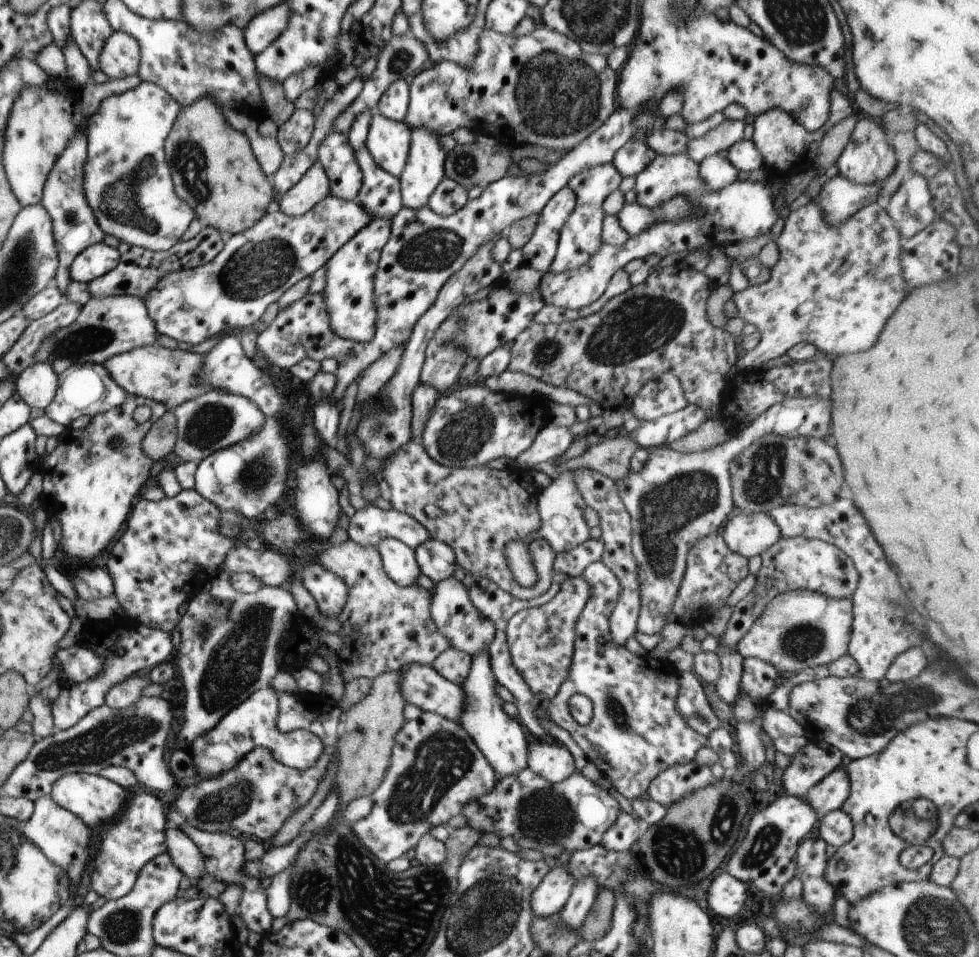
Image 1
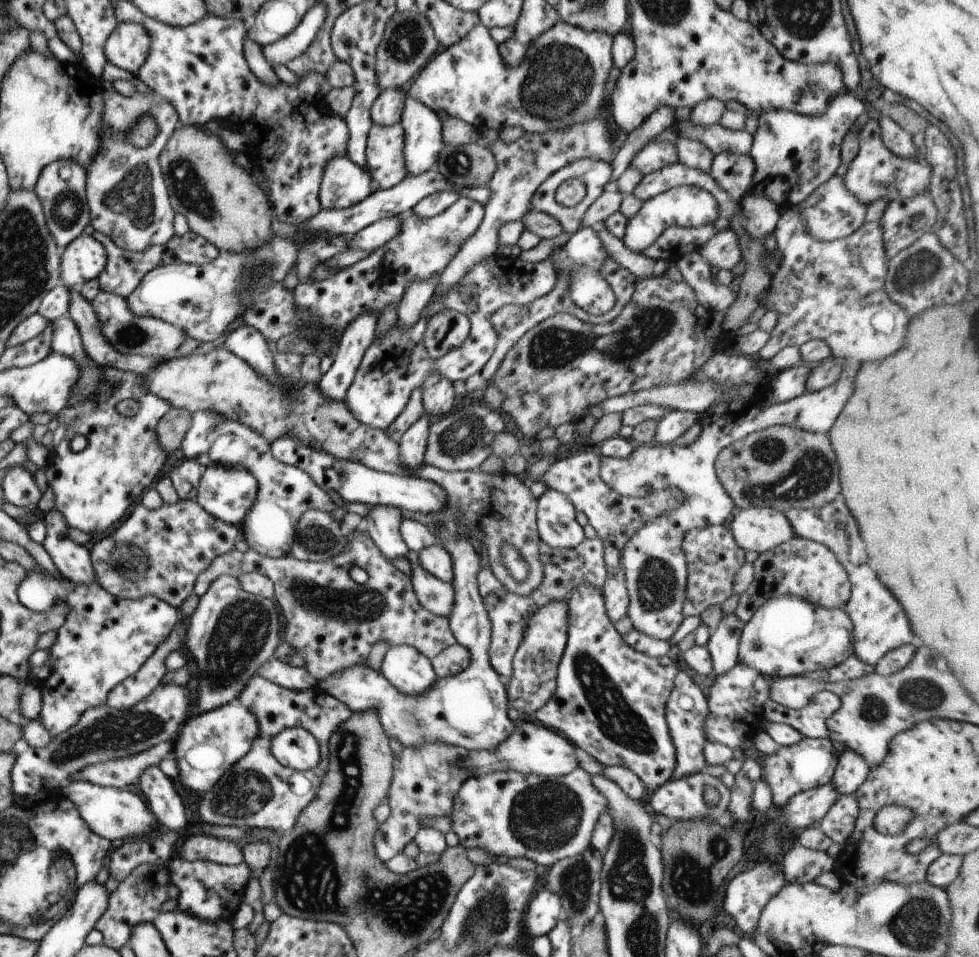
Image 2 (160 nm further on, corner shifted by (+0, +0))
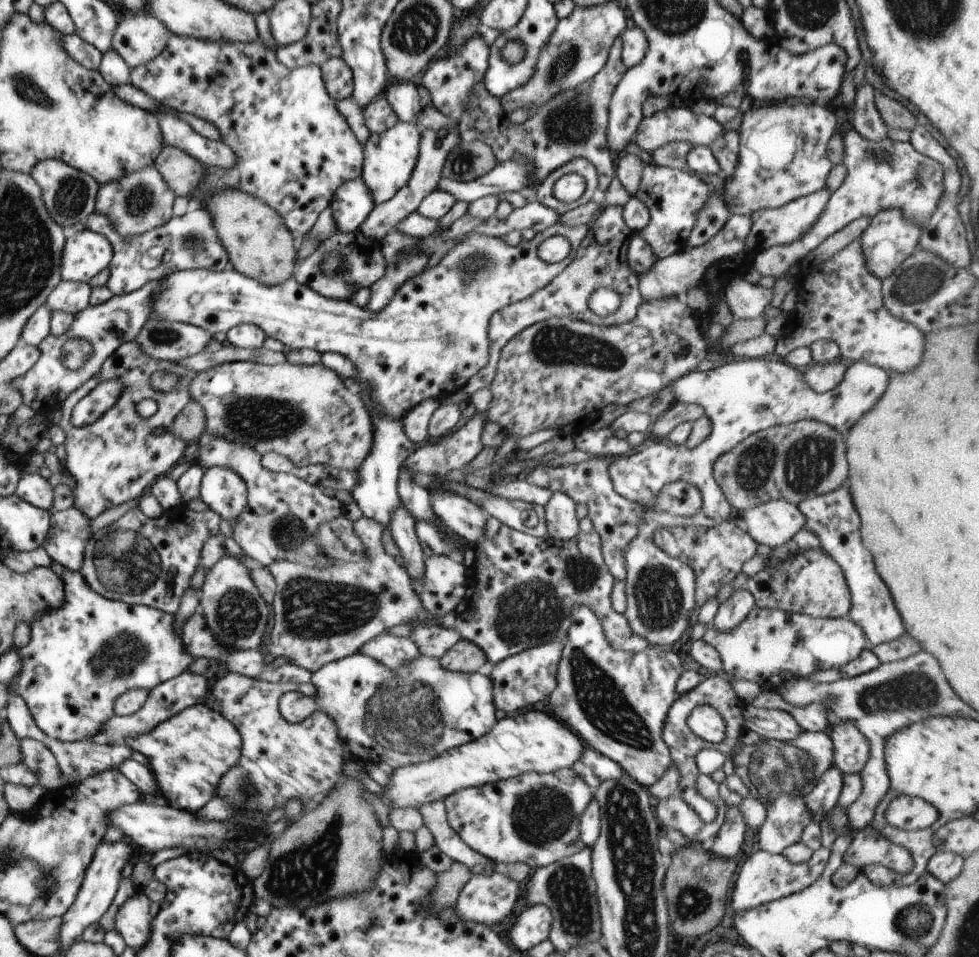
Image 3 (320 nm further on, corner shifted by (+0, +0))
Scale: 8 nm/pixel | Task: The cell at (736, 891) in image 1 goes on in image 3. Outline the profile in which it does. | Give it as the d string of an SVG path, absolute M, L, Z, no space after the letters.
M819 846L811 853L808 861L793 864L781 854L774 855L758 849L746 858L743 864L741 864L739 872L737 872L737 879L730 893L729 906L731 911L755 908L775 899L802 891L817 880L828 856L829 849Z

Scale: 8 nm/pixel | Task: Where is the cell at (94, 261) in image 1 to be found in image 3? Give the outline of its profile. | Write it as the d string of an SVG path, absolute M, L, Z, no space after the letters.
M87 228L64 240L60 254L60 280L88 283L100 270L108 267L113 256L112 245L102 235Z

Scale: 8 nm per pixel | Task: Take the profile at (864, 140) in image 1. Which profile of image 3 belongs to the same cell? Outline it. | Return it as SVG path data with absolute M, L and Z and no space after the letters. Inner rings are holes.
M851 124L845 125L842 143L844 146L844 155L842 156L842 164L846 168L846 176L843 183L830 194L830 199L827 201L825 208L817 217L815 223L804 232L800 238L797 237L792 243L784 245L773 245L769 248L760 250L753 260L754 269L763 276L773 276L773 278L782 277L788 273L794 273L800 268L801 260L807 256L816 246L819 246L831 233L837 232L846 224L859 217L871 218L879 211L886 211L887 209L899 209L906 221L914 223L923 230L927 221L938 207L937 203L942 197L944 186L942 185L942 166L929 157L918 153L908 142L891 141L885 137L880 141L868 141L861 138L857 131L852 128ZM883 153L884 156L877 161L874 156Z

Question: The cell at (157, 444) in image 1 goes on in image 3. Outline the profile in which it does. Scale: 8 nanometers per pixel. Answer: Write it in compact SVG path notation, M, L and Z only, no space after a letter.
M191 399L175 417L170 431L182 441L189 442L199 438L205 428L204 408L196 400Z

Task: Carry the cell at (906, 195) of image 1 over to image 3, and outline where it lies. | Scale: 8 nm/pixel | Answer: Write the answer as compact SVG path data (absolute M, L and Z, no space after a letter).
M899 209L879 211L875 216L872 216L870 224L858 238L868 271L880 282L887 278L898 264L901 264L915 251L920 232L921 228L906 221Z

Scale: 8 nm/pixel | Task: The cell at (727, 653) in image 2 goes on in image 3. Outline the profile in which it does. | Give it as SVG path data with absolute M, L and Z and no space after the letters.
M746 588L733 590L731 595L718 604L712 618L712 626L718 631L730 631L739 626L741 620L754 607L754 598Z

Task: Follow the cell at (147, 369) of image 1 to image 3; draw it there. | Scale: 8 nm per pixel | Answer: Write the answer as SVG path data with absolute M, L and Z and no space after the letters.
M249 361L225 363L199 371L184 385L190 398L204 408L205 430L209 435L224 439L231 445L249 447L259 456L273 452L288 458L296 467L319 464L357 471L372 447L369 410L350 383L320 362L314 365L296 365L286 361L272 365Z

